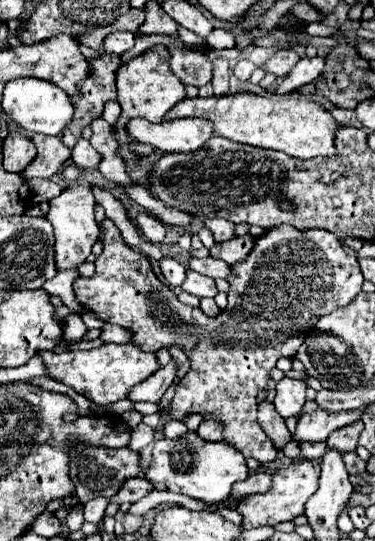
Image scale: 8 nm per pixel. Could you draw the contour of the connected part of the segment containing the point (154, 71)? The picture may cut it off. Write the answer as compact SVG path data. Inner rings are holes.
M155 45L155 47L149 47L147 51L143 51L139 57L133 57L129 63L125 63L117 71L117 91L119 91L117 101L123 109L117 123L115 123L117 133L119 133L117 141L121 145L119 153L121 153L125 163L135 165L139 161L139 157L129 151L129 145L135 143L135 141L125 131L127 121L131 121L133 117L163 119L163 115L169 111L169 107L179 103L181 99L185 99L185 85L169 71L169 51L167 51L167 47L165 45Z

